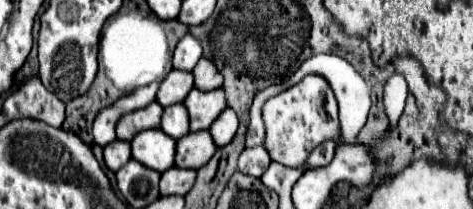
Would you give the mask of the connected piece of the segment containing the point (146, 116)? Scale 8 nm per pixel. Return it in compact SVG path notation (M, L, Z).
M155 101L151 105L147 105L145 109L137 109L137 111L131 111L127 115L123 115L117 121L117 127L115 127L117 139L131 141L131 137L135 137L139 131L159 127L161 115L163 115L163 107Z

